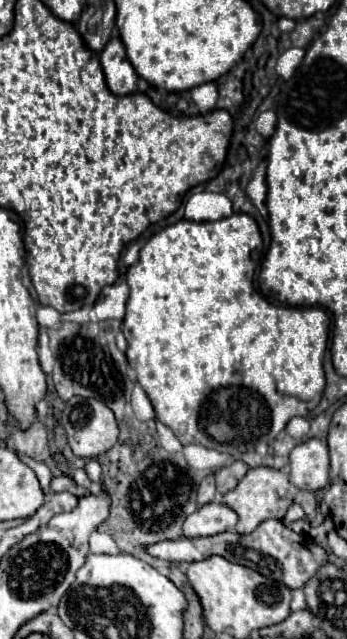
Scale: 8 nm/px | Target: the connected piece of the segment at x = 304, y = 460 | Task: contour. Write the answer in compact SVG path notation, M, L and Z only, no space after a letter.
M307 439L291 451L289 479L307 491L323 489L329 483L329 451L321 439Z

